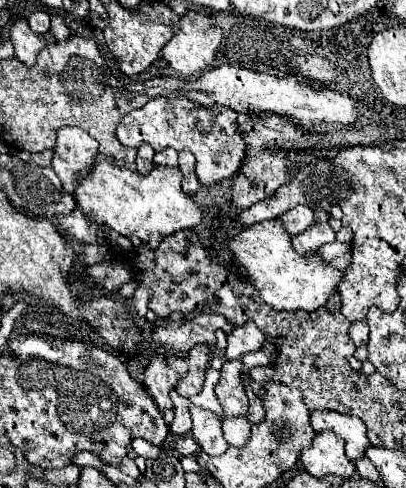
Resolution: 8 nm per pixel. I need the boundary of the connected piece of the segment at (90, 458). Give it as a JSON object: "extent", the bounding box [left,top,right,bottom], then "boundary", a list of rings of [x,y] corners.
{"extent":[73,452,101,470],"boundary":[[[79,452],[79,454],[73,458],[73,464],[77,464],[77,466],[93,466],[93,468],[101,470],[101,460],[99,460],[97,454],[93,454],[93,452]]]}

